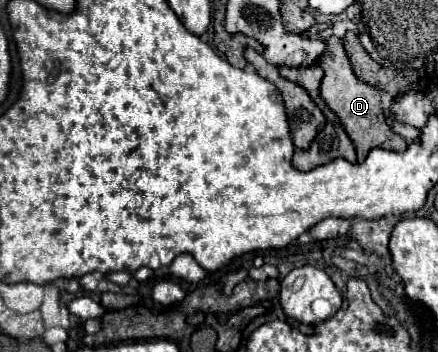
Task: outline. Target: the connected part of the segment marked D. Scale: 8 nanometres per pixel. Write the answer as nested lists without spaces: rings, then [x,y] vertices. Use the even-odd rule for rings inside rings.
[[[338,37],[328,39],[326,53],[320,57],[320,67],[324,69],[320,95],[326,101],[326,105],[340,117],[344,131],[348,133],[348,137],[352,139],[352,143],[356,147],[358,163],[362,163],[366,159],[366,155],[370,153],[370,149],[374,149],[374,147],[382,147],[382,149],[390,149],[390,151],[406,151],[408,143],[384,119],[382,105],[380,105],[380,91],[372,85],[366,85],[364,81],[360,81],[354,75],[350,59],[344,51],[342,39],[338,39]]]

